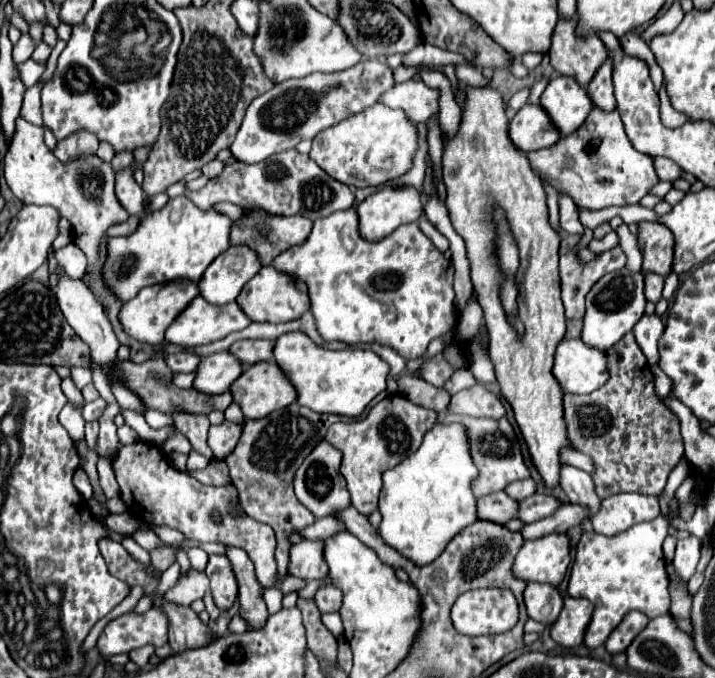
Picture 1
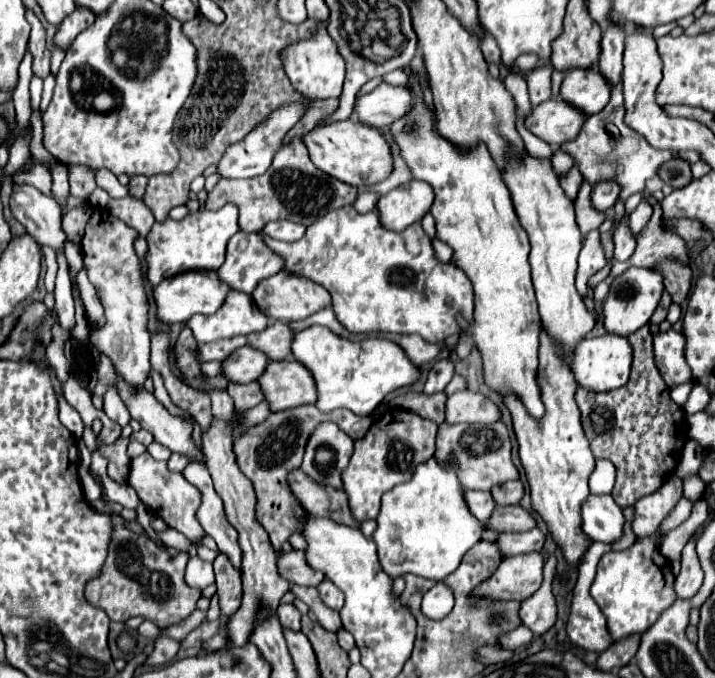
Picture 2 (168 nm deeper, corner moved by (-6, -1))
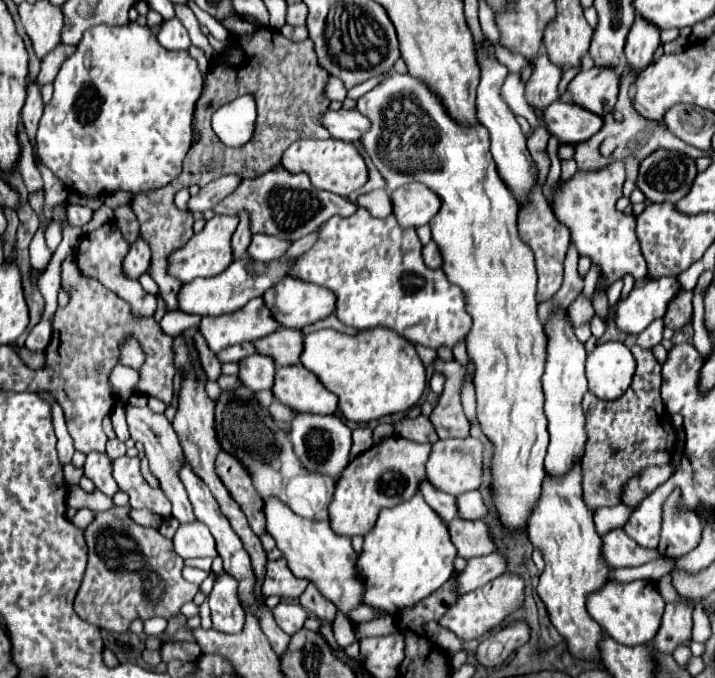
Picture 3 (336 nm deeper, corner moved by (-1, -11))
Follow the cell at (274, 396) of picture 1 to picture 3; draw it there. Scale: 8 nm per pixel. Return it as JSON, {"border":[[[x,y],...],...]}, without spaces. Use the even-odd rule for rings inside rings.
{"border":[[[304,365],[276,369],[274,397],[300,413],[336,413],[338,397],[328,391],[320,379]]]}

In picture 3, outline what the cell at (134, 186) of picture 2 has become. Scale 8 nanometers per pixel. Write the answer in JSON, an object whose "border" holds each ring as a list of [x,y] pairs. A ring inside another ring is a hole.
{"border":[[[128,205],[118,207],[118,209],[114,211],[114,221],[116,221],[116,225],[118,225],[122,237],[124,237],[128,243],[134,243],[134,241],[138,239],[138,235],[140,235],[140,233],[138,233],[138,221],[136,221],[136,217],[132,215],[132,209],[130,209]]]}

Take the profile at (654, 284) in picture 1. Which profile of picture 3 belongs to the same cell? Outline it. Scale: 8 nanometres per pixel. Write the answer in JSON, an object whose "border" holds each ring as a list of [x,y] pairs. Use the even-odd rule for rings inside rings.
{"border":[[[656,319],[654,323],[650,323],[650,327],[646,327],[646,331],[642,331],[642,335],[638,335],[636,345],[652,351],[662,341],[662,331],[664,331],[664,323],[662,319]]]}

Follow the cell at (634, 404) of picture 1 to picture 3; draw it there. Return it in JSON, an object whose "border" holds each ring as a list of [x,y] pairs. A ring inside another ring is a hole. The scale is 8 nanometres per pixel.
{"border":[[[636,345],[632,347],[632,353],[638,367],[632,385],[622,397],[604,401],[586,393],[582,401],[588,431],[586,453],[582,459],[582,495],[590,511],[618,505],[622,485],[630,477],[638,475],[650,465],[670,463],[676,451],[676,431],[670,425],[670,415],[660,399],[660,363],[650,351]]]}

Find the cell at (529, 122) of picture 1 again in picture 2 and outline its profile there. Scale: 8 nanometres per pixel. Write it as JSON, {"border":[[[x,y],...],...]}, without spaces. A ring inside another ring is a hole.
{"border":[[[547,99],[525,117],[525,127],[551,147],[559,147],[577,137],[583,121],[583,113],[565,105],[563,99]]]}

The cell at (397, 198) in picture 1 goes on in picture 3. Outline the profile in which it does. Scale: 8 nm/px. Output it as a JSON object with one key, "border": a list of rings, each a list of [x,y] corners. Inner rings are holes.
{"border":[[[408,183],[392,191],[392,203],[394,215],[404,229],[422,227],[440,211],[438,195],[422,183]]]}

